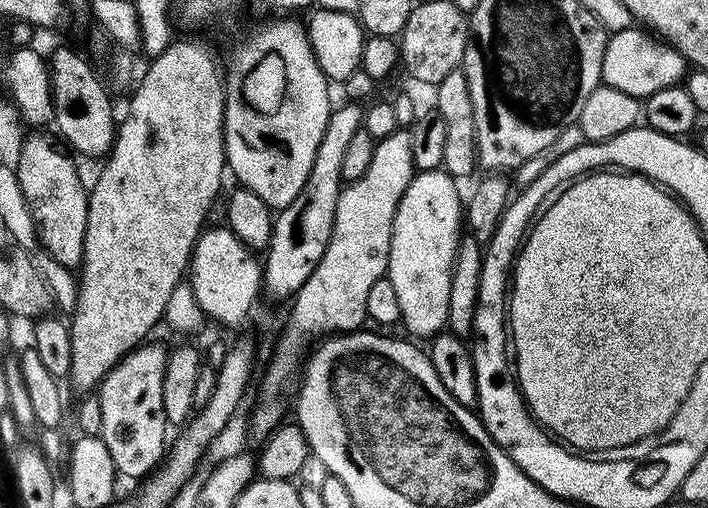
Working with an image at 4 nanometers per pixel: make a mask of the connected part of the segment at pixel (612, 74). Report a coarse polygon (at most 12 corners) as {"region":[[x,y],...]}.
{"region":[[633,26],[609,35],[603,83],[643,98],[686,76],[681,52]]}

